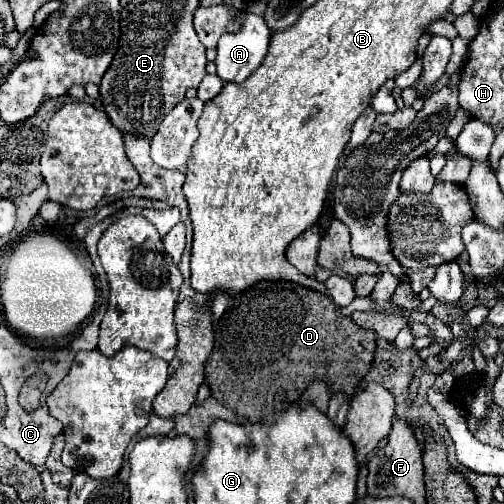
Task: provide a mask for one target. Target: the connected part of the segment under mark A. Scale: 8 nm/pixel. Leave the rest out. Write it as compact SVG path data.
M248 12L246 22L240 32L220 36L216 46L216 68L218 76L224 82L242 82L246 80L264 60L268 52L270 30L264 24L264 18Z

